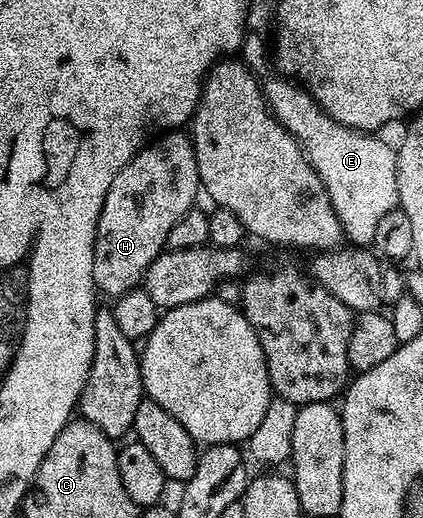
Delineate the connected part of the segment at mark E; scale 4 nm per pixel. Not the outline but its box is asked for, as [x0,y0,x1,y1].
[238,34,400,236]

